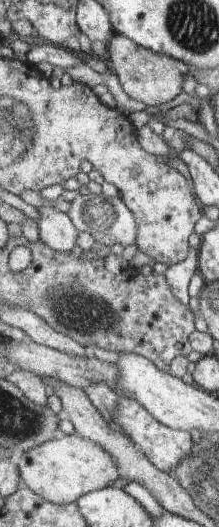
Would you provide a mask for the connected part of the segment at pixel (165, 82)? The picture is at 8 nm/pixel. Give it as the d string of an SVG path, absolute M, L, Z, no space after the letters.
M115 33L108 45L110 55L109 67L119 79L122 89L129 97L149 105L165 105L173 101L179 92L180 74L189 71L188 65L171 55L151 51L147 47L137 45L127 35Z

